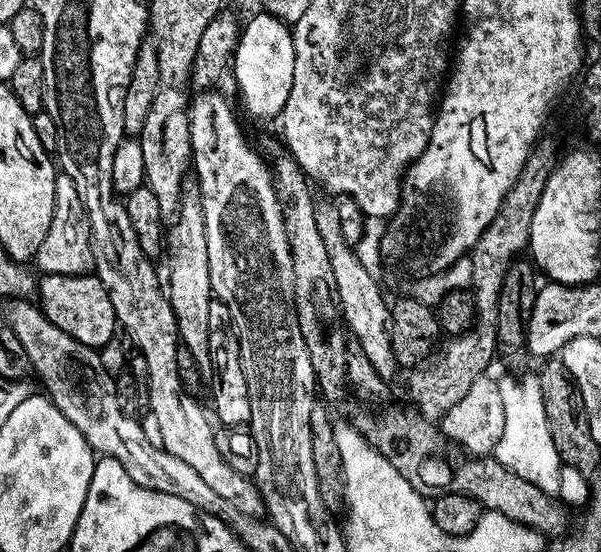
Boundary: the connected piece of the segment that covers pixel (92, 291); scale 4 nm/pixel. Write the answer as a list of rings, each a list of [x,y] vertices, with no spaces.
[[[44,274],[37,283],[37,303],[44,316],[83,345],[100,349],[113,339],[117,331],[115,310],[98,275]]]

